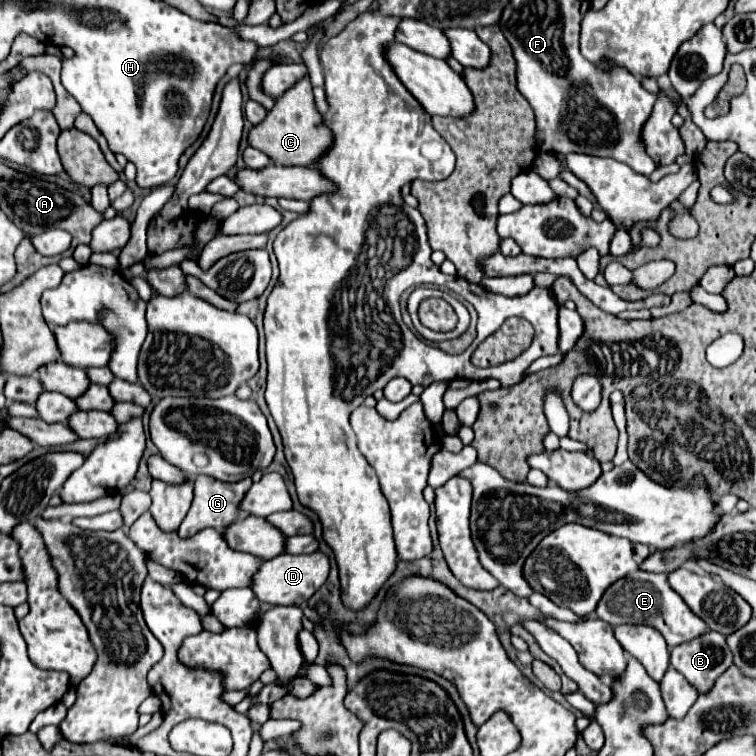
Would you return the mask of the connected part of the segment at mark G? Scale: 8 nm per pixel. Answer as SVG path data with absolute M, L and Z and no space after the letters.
M198 475L196 481L194 481L194 501L192 501L192 507L188 511L188 515L184 517L178 533L182 537L190 537L194 535L196 531L200 529L206 529L206 527L212 527L212 529L226 529L228 523L236 521L236 519L244 519L248 513L240 511L238 505L244 497L244 493L250 489L252 485L252 479L242 479L238 483L208 483L208 475Z

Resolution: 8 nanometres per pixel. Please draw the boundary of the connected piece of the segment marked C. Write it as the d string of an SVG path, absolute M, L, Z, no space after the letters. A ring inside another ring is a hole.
M304 75L304 79L300 79L298 83L294 83L274 105L272 111L268 111L266 119L260 125L254 125L248 133L248 143L250 147L264 151L274 163L278 165L312 165L332 143L332 133L324 127L322 123L322 115L314 109L314 97L312 97L312 85L310 85L310 77Z

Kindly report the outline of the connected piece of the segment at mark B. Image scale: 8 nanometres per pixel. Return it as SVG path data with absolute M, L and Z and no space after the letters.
M710 631L694 641L682 643L670 653L672 667L682 673L698 695L708 693L712 683L732 665L732 653L724 635Z

